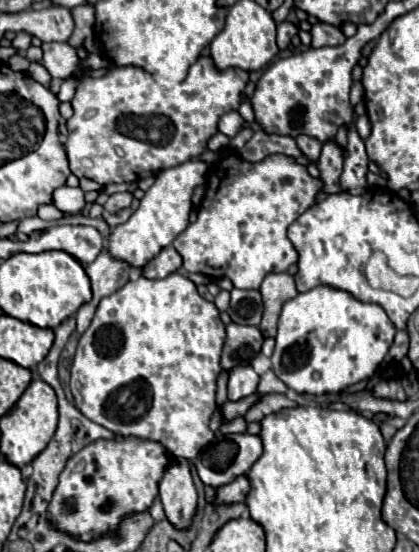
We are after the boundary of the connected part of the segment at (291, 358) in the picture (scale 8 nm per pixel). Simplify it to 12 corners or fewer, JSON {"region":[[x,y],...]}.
{"region":[[317,286],[285,302],[271,368],[295,392],[373,376],[395,324]]}

